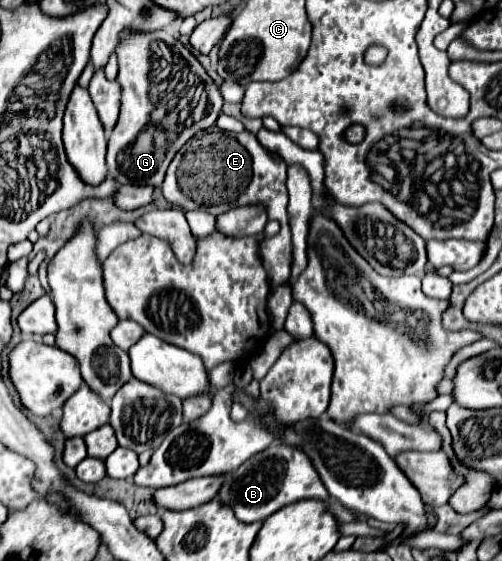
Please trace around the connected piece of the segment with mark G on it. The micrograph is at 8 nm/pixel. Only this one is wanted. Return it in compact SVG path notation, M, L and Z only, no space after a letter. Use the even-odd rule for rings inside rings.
M124 30L116 54L120 64L118 82L122 86L122 106L120 118L108 138L108 174L118 186L136 184L160 188L174 154L198 130L216 122L224 100L192 52L164 30L148 34ZM152 94L156 94L156 106L150 102Z

